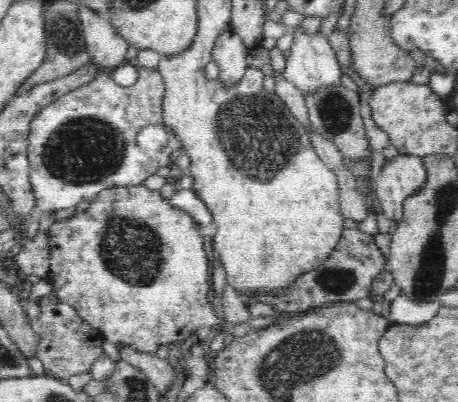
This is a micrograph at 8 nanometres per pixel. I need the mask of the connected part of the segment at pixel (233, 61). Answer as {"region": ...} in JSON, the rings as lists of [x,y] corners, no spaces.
{"region":[[[231,28],[217,37],[212,50],[212,60],[219,65],[219,76],[216,80],[222,84],[224,90],[235,88],[245,76],[248,68],[245,58],[248,51],[243,39]]]}

